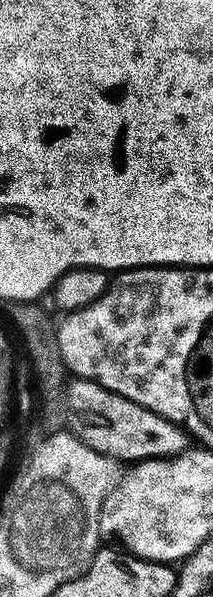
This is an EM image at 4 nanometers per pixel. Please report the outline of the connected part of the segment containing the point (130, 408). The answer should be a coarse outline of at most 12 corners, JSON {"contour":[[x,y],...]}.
{"contour":[[94,381],[64,390],[69,432],[119,463],[192,448],[176,423]]}

